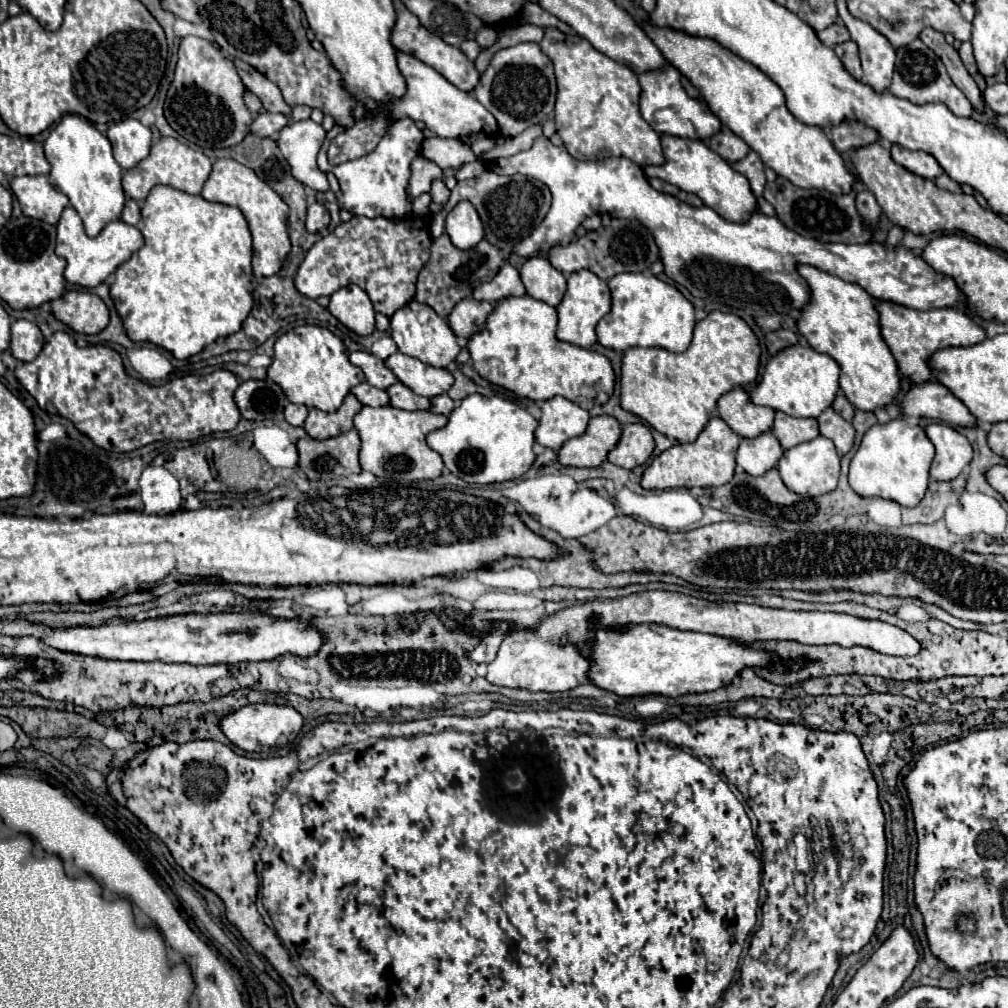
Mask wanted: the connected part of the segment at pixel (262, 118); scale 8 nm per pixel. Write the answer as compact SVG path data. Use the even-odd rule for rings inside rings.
M260 111L252 125L248 127L252 135L256 137L276 137L278 131L288 123L288 119L284 115L274 115L274 113L268 113L268 111Z

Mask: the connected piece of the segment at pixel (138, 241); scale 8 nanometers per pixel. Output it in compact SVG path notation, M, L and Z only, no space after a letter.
M66 207L62 211L62 217L56 225L56 255L66 259L64 277L66 281L88 289L100 285L110 273L118 269L118 265L122 265L142 245L144 245L142 233L134 225L128 225L124 221L112 221L98 233L98 237L88 237L84 233L78 213L72 207Z

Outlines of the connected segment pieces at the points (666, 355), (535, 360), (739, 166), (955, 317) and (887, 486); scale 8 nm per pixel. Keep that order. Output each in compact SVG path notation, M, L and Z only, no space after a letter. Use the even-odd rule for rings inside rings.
M712 311L706 319L698 321L694 327L692 343L682 353L670 353L660 347L632 347L622 355L622 371L620 371L620 405L624 411L630 411L652 425L666 437L674 437L680 443L692 443L704 425L710 419L710 411L716 409L716 401L726 391L752 383L758 377L758 361L760 361L760 345L754 331L734 313Z
M530 295L502 299L488 315L486 327L468 339L474 369L486 381L532 401L546 401L560 395L582 409L604 405L614 391L610 361L590 349L558 341L556 325L556 309Z
M750 151L744 159L732 163L732 169L742 173L748 179L750 189L756 197L762 197L762 191L764 191L764 185L766 185L766 175L764 175L764 165L762 165L756 151Z
M874 301L880 315L880 333L890 347L898 369L902 375L910 377L914 383L932 381L932 371L928 369L928 357L944 347L966 347L976 345L986 337L986 331L972 321L972 317L954 307L940 307L930 311L918 311L892 301Z
M904 419L872 425L850 461L850 487L862 497L882 497L904 507L918 505L928 487L928 469L934 457L934 445L920 425L908 425Z

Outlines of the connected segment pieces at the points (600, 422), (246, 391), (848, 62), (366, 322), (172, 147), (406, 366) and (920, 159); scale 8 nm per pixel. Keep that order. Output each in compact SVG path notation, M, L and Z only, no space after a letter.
M610 415L592 417L580 437L568 439L560 451L558 461L570 467L596 467L606 461L608 451L620 441L622 427Z
M264 379L264 381L242 381L234 393L234 401L244 419L264 421L282 417L286 397L274 381Z
M846 41L834 47L836 55L842 59L844 67L856 77L862 79L862 67L860 67L860 57L858 57L858 45L854 41Z
M348 285L336 291L330 297L328 311L356 335L370 335L376 329L374 307L368 295L356 285Z
M162 137L158 143L152 145L150 155L146 159L142 159L136 167L122 173L122 187L124 187L124 193L138 203L146 199L146 195L154 185L170 185L190 195L198 195L210 175L210 169L212 169L212 163L204 153L194 151L192 147L180 143L174 137Z
M394 353L384 363L398 377L400 383L410 387L416 395L422 395L428 399L446 393L454 381L448 369L436 369L436 367L424 365L422 361L404 353Z
M892 145L892 159L902 165L904 169L908 169L910 173L924 177L924 179L936 179L938 175L944 173L944 169L938 165L938 161L924 153L924 151L908 151L900 145Z

